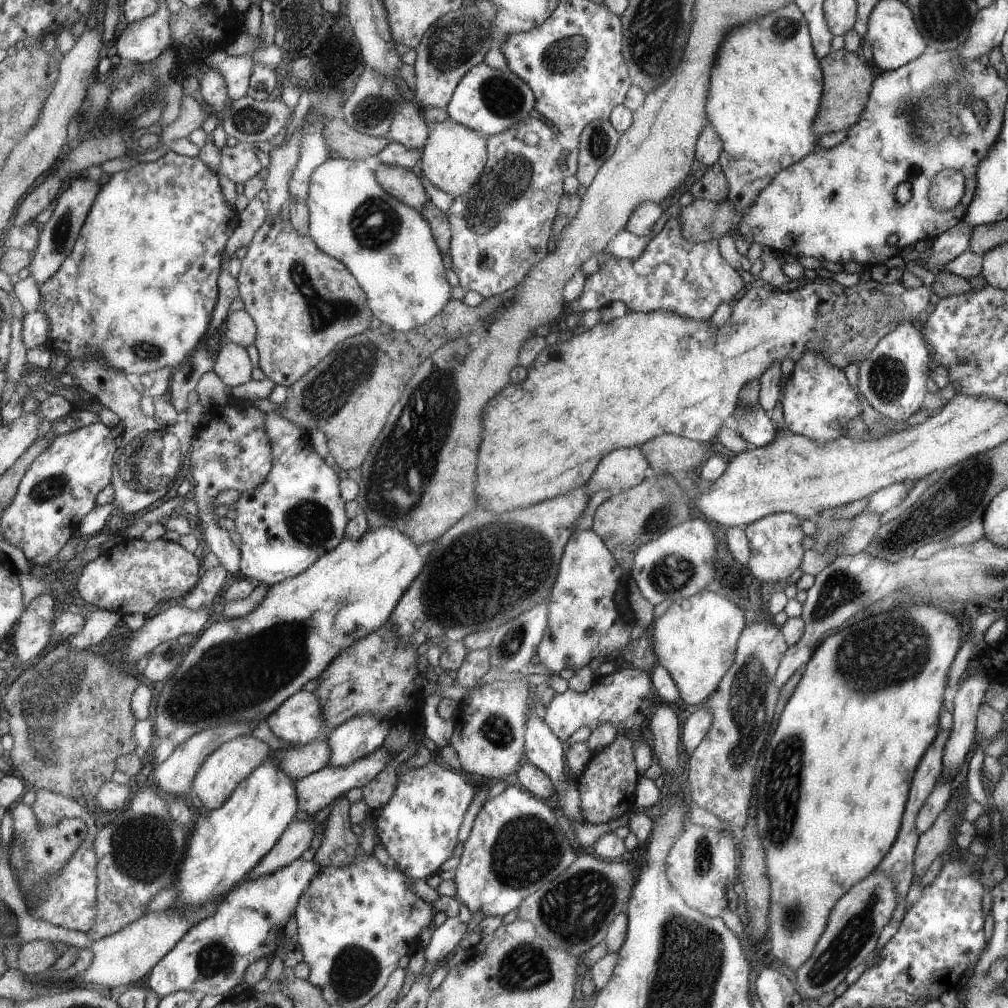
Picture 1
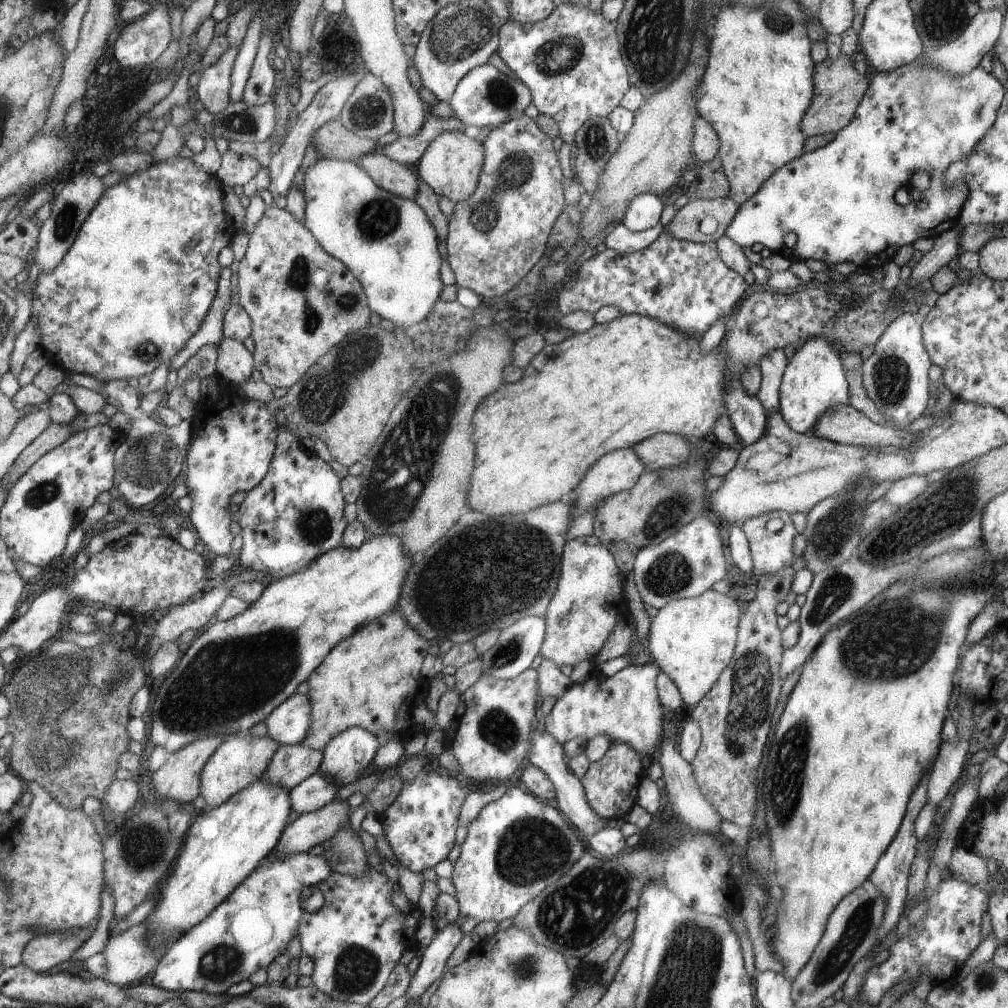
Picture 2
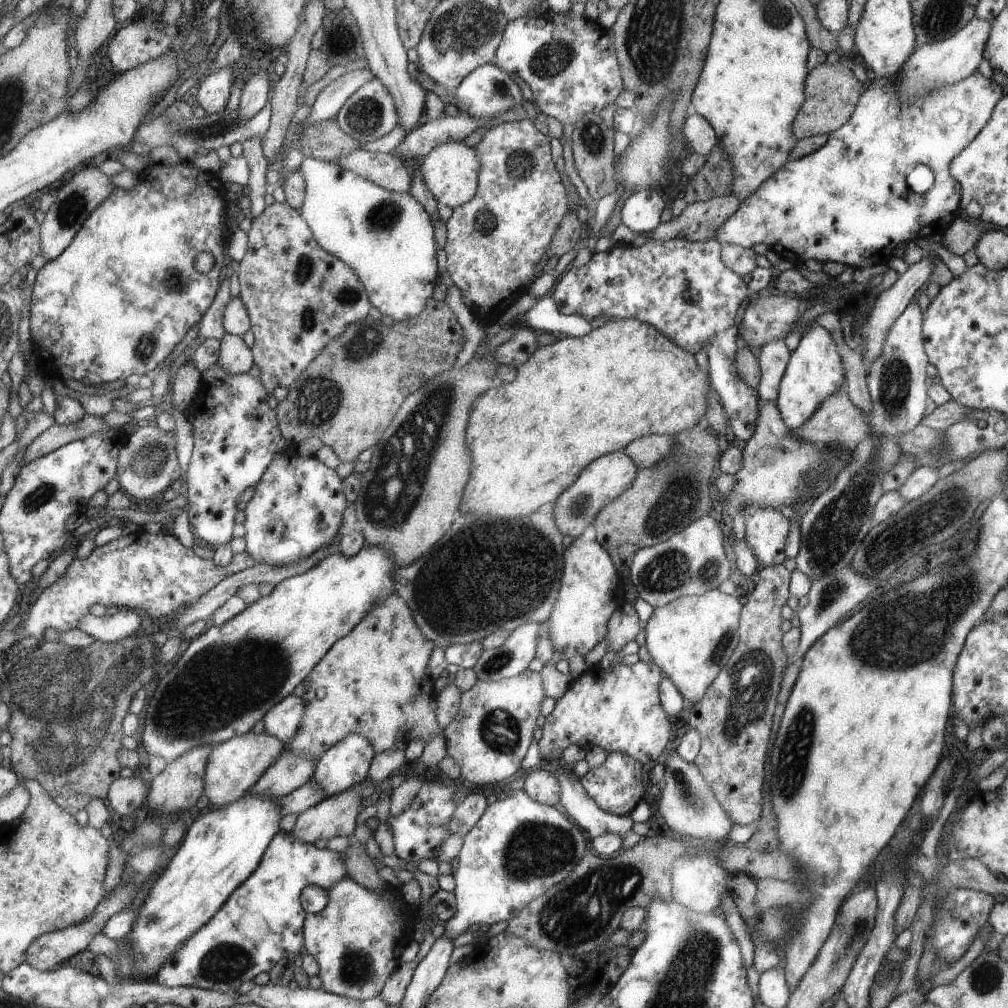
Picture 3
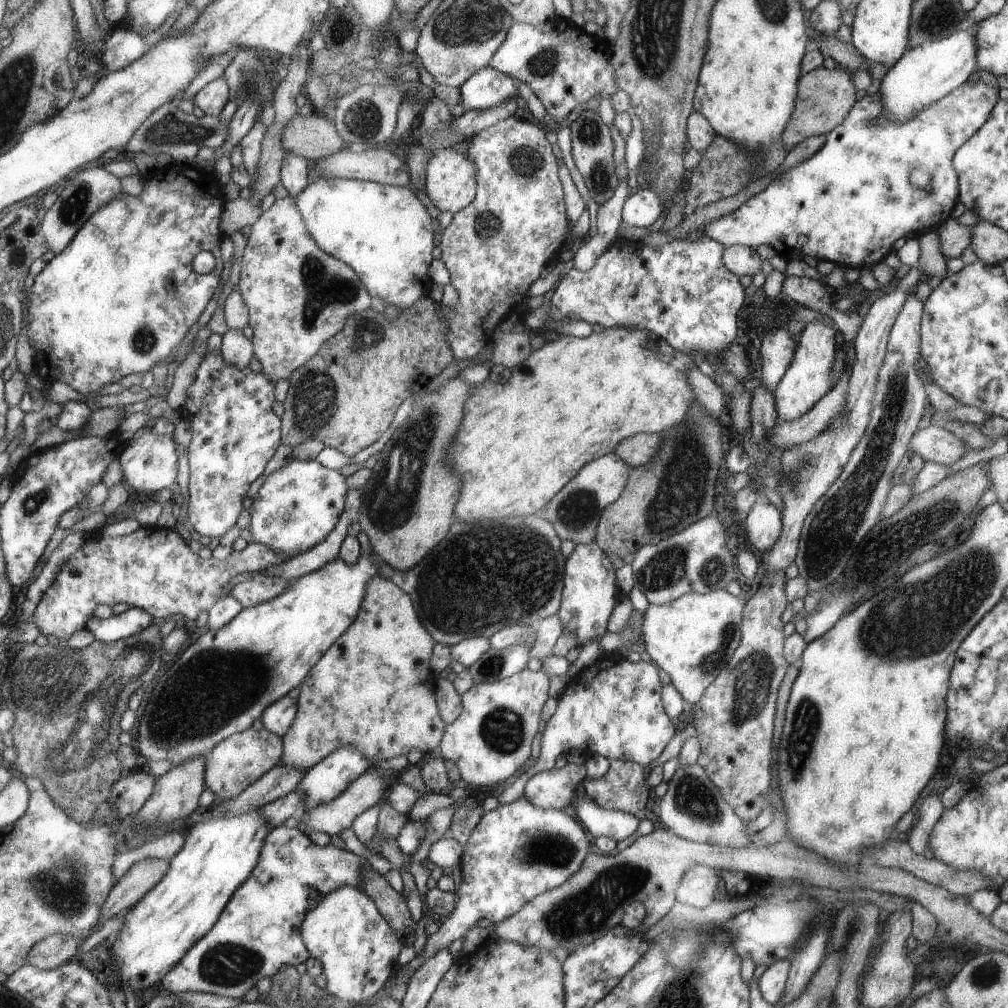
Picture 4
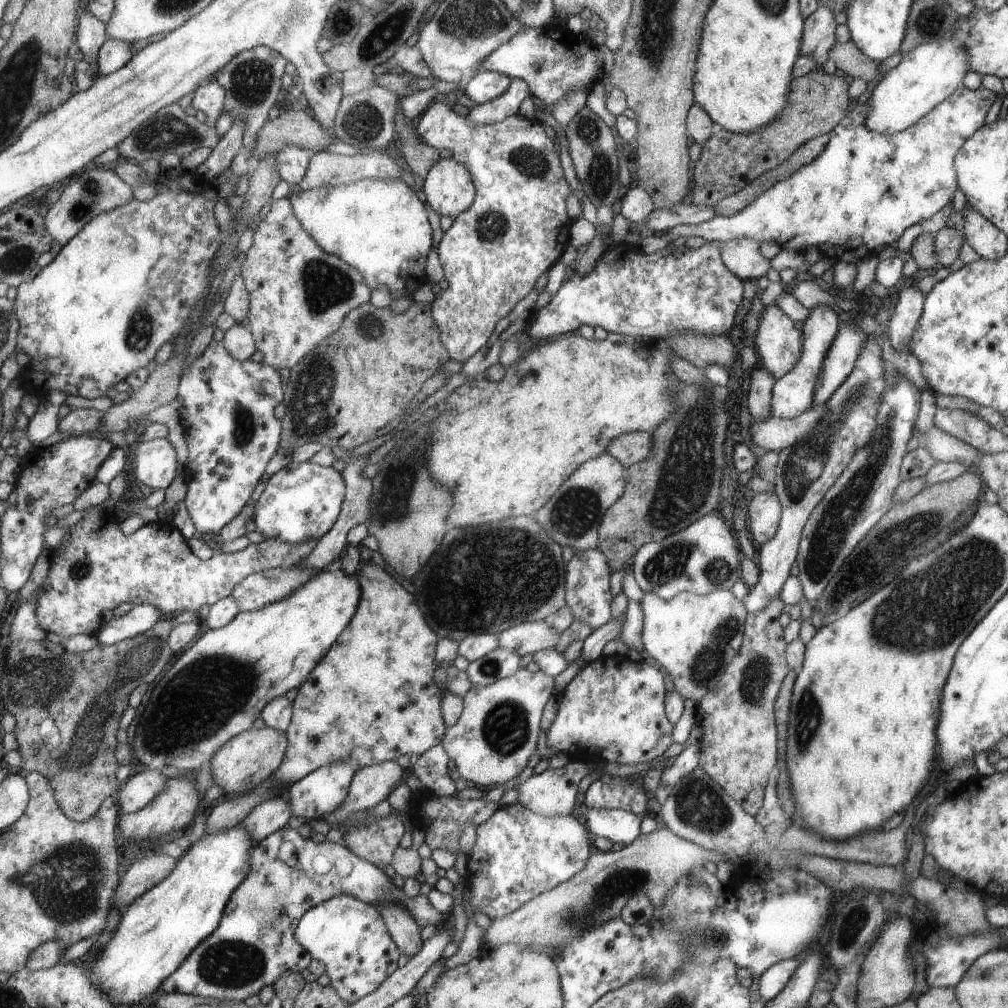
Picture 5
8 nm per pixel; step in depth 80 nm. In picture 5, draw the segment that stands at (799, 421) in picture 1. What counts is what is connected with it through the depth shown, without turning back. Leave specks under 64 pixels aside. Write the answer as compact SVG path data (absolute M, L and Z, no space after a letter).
M817 303L816 307L811 308L808 317L801 322L803 330L803 349L797 364L783 377L775 380L771 392L771 416L784 419L792 419L804 413L810 406L812 398L817 388L817 378L823 368L824 358L827 356L829 348L837 330L837 311L834 311L827 303L824 305Z

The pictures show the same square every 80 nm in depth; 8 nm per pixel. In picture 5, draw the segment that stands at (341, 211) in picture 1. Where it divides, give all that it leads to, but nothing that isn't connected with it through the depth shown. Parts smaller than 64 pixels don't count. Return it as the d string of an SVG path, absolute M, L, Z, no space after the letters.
M359 179L346 185L313 187L289 194L289 199L300 225L330 255L336 255L360 271L370 289L383 284L392 293L392 300L404 294L411 299L411 294L417 288L428 283L425 265L431 248L431 226L421 202L403 179Z

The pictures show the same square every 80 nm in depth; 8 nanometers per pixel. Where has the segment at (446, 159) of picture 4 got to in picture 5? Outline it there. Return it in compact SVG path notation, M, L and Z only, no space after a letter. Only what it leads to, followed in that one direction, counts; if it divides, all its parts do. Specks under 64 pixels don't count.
M452 158L440 159L430 168L424 176L422 191L426 204L435 216L449 216L451 219L467 210L475 196L475 186L467 168Z

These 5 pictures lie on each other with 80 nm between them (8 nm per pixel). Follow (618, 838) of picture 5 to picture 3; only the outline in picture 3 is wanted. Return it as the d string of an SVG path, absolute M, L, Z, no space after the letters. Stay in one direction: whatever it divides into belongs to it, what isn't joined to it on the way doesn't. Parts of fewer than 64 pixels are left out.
M559 768L554 773L560 784L558 802L565 808L565 814L568 814L581 830L585 830L590 839L603 833L613 833L623 838L630 831L634 822L629 815L601 810L580 785L580 779Z

